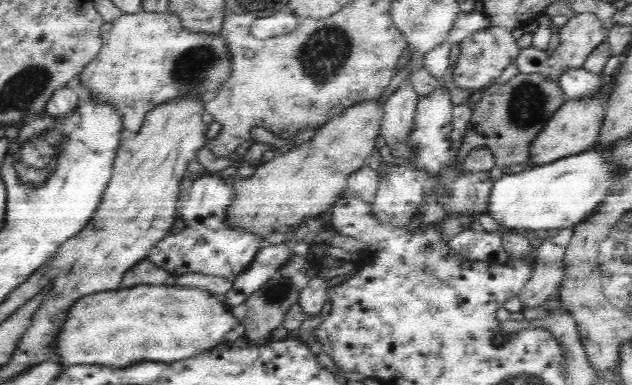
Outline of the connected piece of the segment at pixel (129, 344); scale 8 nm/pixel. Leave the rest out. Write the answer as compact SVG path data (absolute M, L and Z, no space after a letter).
M140 285L130 288L118 288L107 292L94 293L90 296L82 297L76 301L70 308L70 314L67 320L67 324L63 326L63 330L58 336L58 342L56 342L55 353L52 358L57 358L63 366L69 367L74 364L81 363L99 363L100 366L130 366L130 364L136 364L140 360L146 360L146 362L172 362L180 360L180 358L190 358L195 356L196 353L206 352L208 349L214 348L216 345L223 342L223 339L227 337L228 333L234 332L240 328L243 324L242 321L236 319L234 312L228 309L226 305L226 295L218 295L204 289L204 287L196 286L175 286L170 285Z

